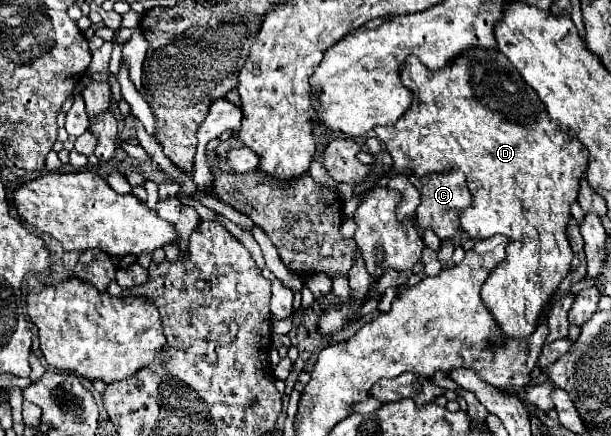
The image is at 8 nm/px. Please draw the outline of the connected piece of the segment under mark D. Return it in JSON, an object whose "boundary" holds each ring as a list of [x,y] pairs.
{"boundary":[[[466,49],[466,53],[458,53],[458,57],[454,57],[454,61],[450,65],[446,65],[446,69],[438,69],[438,71],[430,71],[426,69],[426,65],[422,65],[416,57],[408,57],[402,63],[400,69],[400,81],[406,89],[410,89],[414,93],[412,105],[410,109],[398,119],[396,125],[390,127],[374,127],[374,133],[378,135],[378,139],[386,145],[392,161],[394,161],[394,171],[404,173],[404,169],[410,169],[418,175],[428,175],[428,173],[442,173],[446,169],[460,169],[466,175],[468,181],[468,189],[472,193],[472,205],[468,209],[464,209],[460,213],[460,225],[462,229],[472,237],[472,239],[486,239],[490,235],[506,235],[510,239],[508,247],[506,247],[506,259],[492,271],[492,275],[486,279],[484,287],[482,287],[482,301],[486,303],[486,307],[490,309],[490,313],[494,315],[496,323],[500,325],[502,333],[506,337],[528,337],[534,333],[536,323],[540,319],[540,313],[546,309],[552,293],[558,289],[560,281],[566,277],[566,273],[570,271],[570,261],[572,261],[572,249],[566,237],[566,223],[570,217],[570,205],[576,201],[578,197],[578,187],[580,187],[580,177],[586,171],[588,165],[588,151],[586,147],[578,141],[576,133],[572,129],[566,129],[564,125],[558,125],[556,121],[552,121],[542,105],[542,101],[538,99],[538,95],[534,93],[534,89],[530,85],[526,85],[526,81],[522,81],[522,75],[514,69],[514,65],[496,49]]]}

